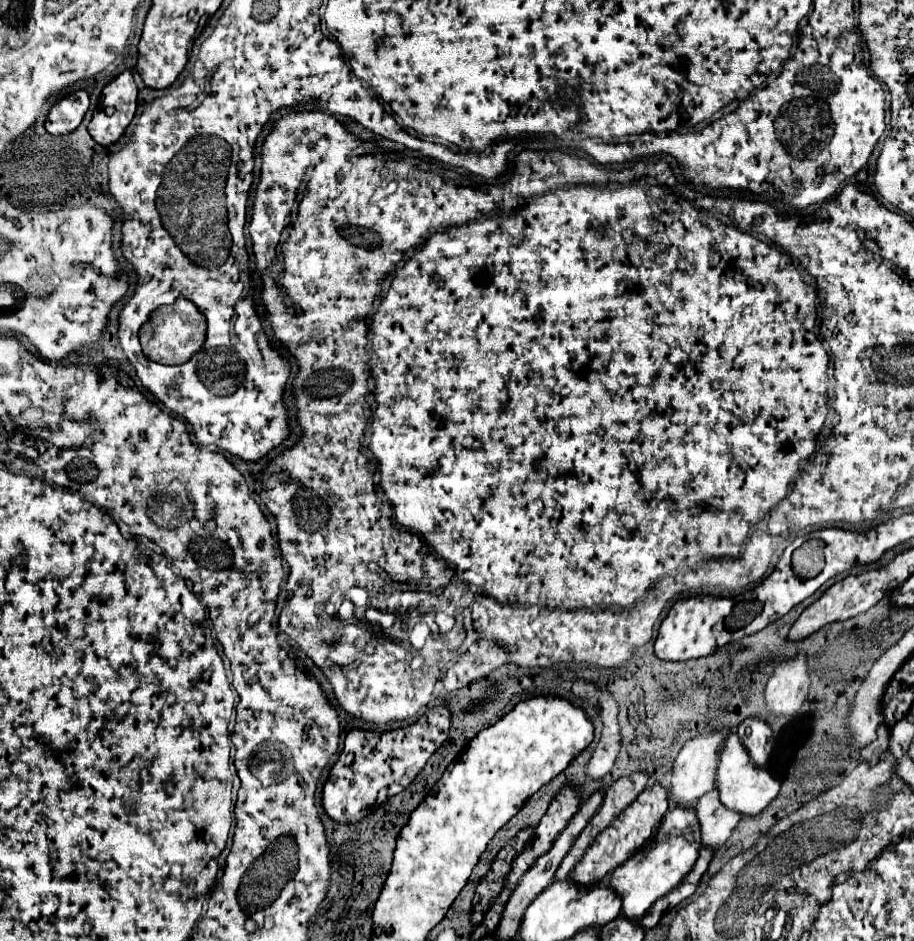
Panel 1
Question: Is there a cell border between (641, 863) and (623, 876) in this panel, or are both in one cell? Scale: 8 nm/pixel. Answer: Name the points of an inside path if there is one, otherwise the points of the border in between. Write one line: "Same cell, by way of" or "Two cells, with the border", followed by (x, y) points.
Same cell, by way of (629, 870)

